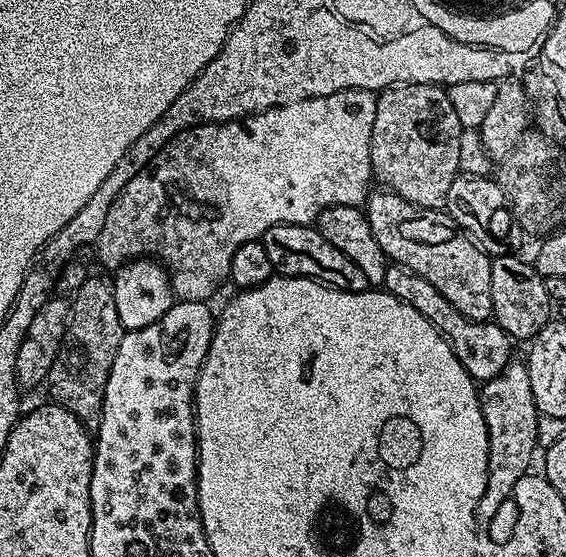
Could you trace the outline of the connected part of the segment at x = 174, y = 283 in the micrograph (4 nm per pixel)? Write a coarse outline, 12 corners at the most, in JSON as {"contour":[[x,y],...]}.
{"contour":[[369,90],[182,130],[113,200],[107,266],[207,302],[239,246],[373,186]]}

